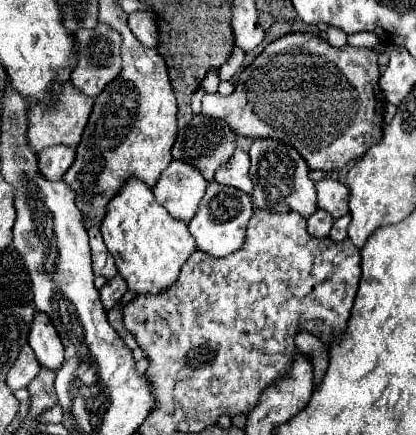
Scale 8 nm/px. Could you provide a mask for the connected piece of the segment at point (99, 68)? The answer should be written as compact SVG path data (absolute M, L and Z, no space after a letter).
M97 23L97 27L93 29L79 29L79 33L75 33L75 47L77 47L77 65L71 73L71 83L85 95L97 97L103 91L103 87L109 81L113 81L113 77L121 71L121 55L119 55L121 37L115 29L111 29L111 25Z

